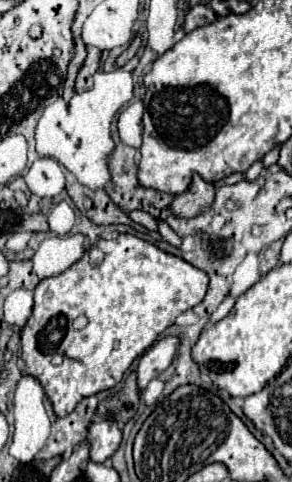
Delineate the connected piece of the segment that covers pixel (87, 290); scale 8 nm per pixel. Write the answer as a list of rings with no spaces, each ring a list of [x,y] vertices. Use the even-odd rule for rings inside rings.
[[[124,233],[110,241],[100,239],[96,241],[96,247],[104,251],[102,263],[92,265],[86,251],[82,259],[64,273],[38,283],[34,289],[34,311],[22,329],[24,373],[42,383],[44,393],[58,417],[72,413],[84,397],[112,389],[116,383],[120,383],[132,361],[154,345],[158,335],[170,327],[180,313],[198,305],[208,289],[208,275],[202,269],[196,269],[182,257],[170,255],[136,235]],[[80,315],[84,315],[88,323],[84,329],[74,329],[72,323]]]

